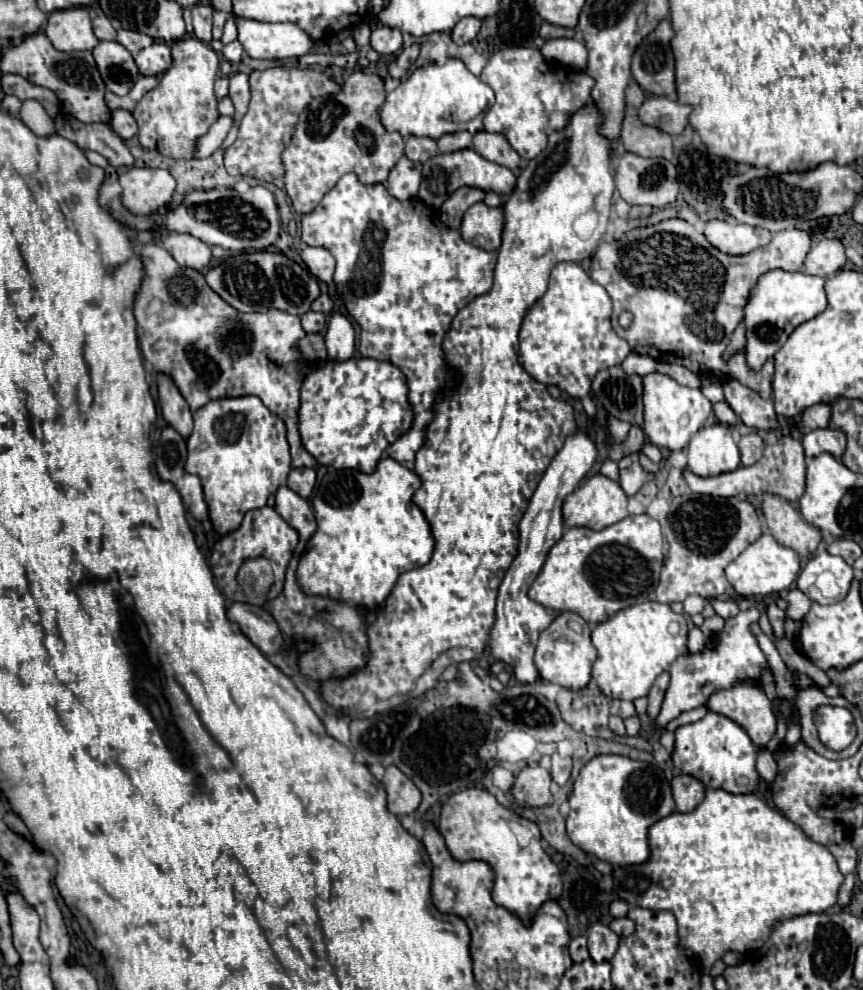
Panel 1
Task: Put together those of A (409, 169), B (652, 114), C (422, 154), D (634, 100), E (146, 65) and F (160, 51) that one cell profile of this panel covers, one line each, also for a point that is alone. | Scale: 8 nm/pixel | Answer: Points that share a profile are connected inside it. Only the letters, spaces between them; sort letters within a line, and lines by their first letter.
A
B
C
D
E F

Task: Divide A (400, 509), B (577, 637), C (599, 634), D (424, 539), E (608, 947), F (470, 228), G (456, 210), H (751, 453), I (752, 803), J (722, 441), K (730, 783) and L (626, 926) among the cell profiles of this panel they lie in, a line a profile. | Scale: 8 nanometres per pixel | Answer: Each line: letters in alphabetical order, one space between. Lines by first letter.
A D
B
C
E
F
G
H
I
J
K
L

